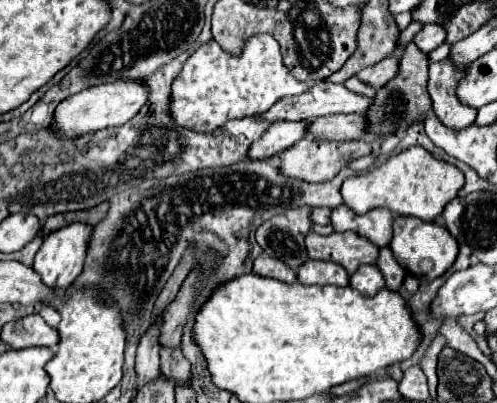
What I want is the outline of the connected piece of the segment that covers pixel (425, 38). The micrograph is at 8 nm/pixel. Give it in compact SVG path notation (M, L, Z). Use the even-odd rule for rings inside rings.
M426 24L416 36L414 42L422 52L432 52L434 48L438 48L440 44L444 44L446 40L446 30L440 24Z

